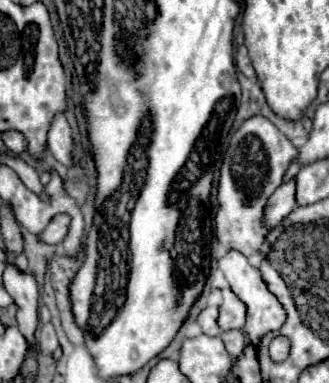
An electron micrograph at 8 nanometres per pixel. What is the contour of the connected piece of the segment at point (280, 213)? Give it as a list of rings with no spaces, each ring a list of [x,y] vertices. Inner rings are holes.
[[[294,178],[288,184],[282,184],[270,198],[268,206],[264,208],[264,226],[274,230],[292,210],[294,210]]]

